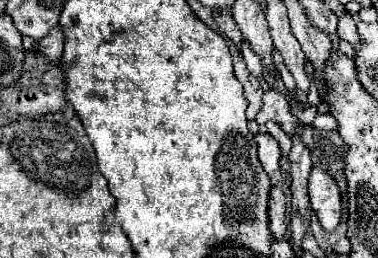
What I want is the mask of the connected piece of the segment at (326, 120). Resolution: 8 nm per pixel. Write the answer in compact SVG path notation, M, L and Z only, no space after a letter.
M316 115L316 119L310 123L312 129L322 131L336 131L336 121L332 121L332 115Z

